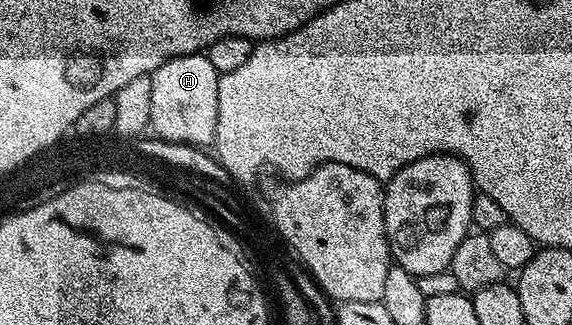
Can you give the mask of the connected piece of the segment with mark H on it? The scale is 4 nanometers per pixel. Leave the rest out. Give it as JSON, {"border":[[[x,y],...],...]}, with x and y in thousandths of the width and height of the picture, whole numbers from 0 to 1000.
{"border":[[[358,163],[308,172],[280,197],[260,237],[266,246],[262,400],[287,440],[320,437],[348,455],[365,452],[378,418],[385,234]]]}

